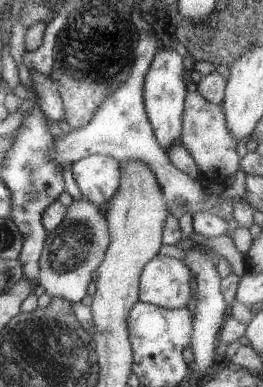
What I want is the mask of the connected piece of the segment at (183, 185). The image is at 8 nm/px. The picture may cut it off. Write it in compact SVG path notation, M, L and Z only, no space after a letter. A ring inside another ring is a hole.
M139 32L139 42L135 46L137 58L135 58L135 64L131 68L129 78L125 80L125 84L119 85L101 101L95 114L83 128L71 129L68 132L61 133L58 138L54 138L52 146L54 162L62 168L67 168L76 160L87 155L112 156L118 162L131 159L139 160L140 163L146 164L147 168L155 175L168 212L176 219L188 212L191 216L209 213L225 221L232 218L234 200L223 198L220 194L209 195L202 189L196 179L192 179L177 170L175 165L169 162L166 152L157 144L153 136L144 109L142 84L144 74L149 68L155 53L159 50L156 42L154 32ZM177 196L183 201L182 204L177 204L174 201Z

